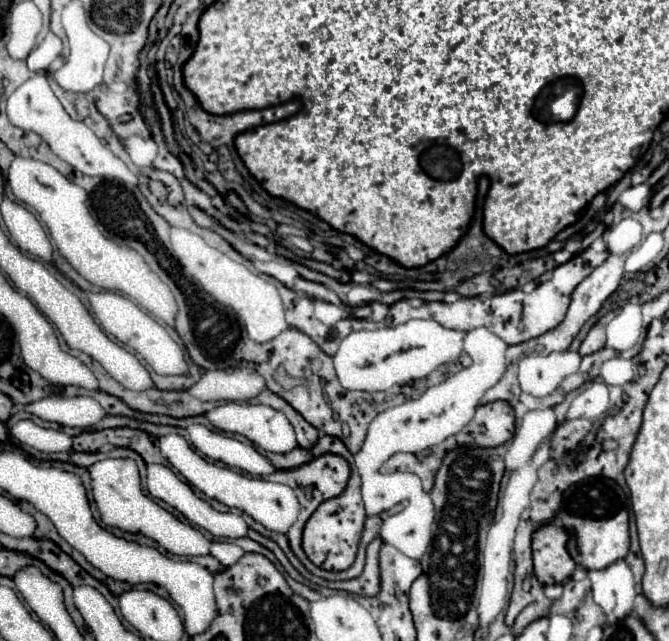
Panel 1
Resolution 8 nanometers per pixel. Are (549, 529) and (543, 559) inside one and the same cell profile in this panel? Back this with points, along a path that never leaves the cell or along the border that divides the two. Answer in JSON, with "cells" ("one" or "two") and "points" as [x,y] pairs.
{"cells":"one","points":[[554,553]]}

